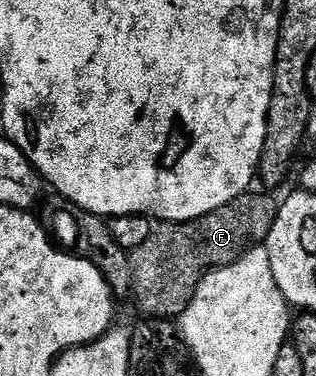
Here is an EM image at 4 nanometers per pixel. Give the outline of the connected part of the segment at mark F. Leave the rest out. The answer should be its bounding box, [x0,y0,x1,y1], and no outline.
[129,193,279,320]

